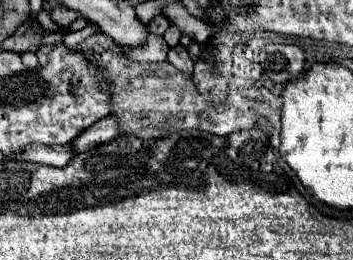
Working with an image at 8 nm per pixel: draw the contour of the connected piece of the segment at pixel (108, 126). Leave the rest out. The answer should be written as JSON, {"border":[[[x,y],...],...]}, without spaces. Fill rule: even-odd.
{"border":[[[107,115],[101,121],[97,121],[93,127],[89,127],[87,131],[83,131],[71,145],[75,147],[77,153],[81,153],[81,151],[89,151],[89,149],[93,149],[97,145],[111,143],[119,135],[121,135],[119,129],[115,129],[115,117]]]}

